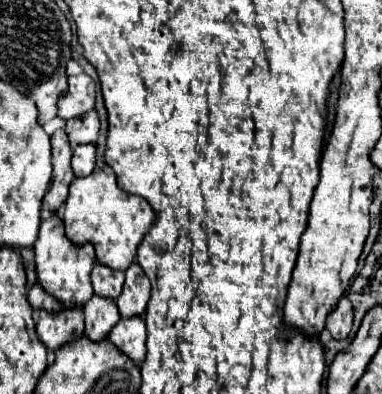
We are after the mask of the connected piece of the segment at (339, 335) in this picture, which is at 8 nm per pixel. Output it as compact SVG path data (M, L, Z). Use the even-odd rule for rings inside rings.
M347 297L339 299L337 309L327 319L327 329L333 335L333 339L345 339L353 325L353 305Z

